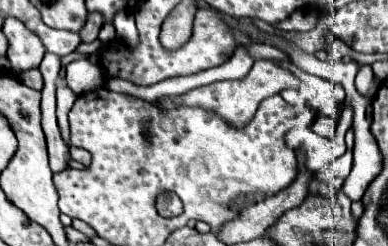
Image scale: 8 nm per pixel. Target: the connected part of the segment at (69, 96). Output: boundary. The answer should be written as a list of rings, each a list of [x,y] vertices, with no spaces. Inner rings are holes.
[[[57,83],[57,121],[59,127],[61,127],[61,135],[67,143],[69,143],[68,113],[69,109],[73,107],[75,99],[77,99],[77,95],[69,87]]]

